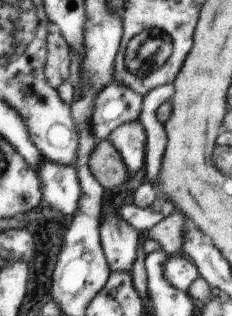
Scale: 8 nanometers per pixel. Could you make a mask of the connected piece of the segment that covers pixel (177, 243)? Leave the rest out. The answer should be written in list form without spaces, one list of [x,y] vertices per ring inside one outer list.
[[[175,211],[171,216],[165,218],[151,230],[139,230],[140,236],[147,239],[157,240],[166,253],[175,254],[181,252],[184,247],[184,228],[188,217],[182,211]]]

